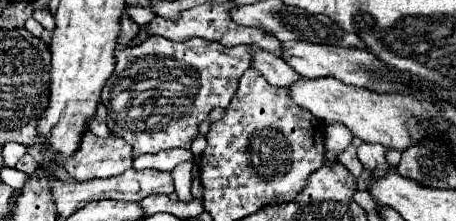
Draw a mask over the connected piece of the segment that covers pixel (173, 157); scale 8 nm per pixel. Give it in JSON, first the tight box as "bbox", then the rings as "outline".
{"bbox":[132,149,194,171],"outline":[[[166,149],[154,155],[140,155],[134,159],[132,169],[160,169],[160,171],[172,171],[182,161],[194,161],[194,155],[190,157],[190,149]]]}

